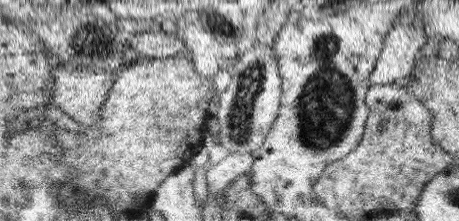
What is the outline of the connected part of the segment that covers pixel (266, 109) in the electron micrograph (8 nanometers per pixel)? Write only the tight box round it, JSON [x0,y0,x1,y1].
[217,46,283,153]

